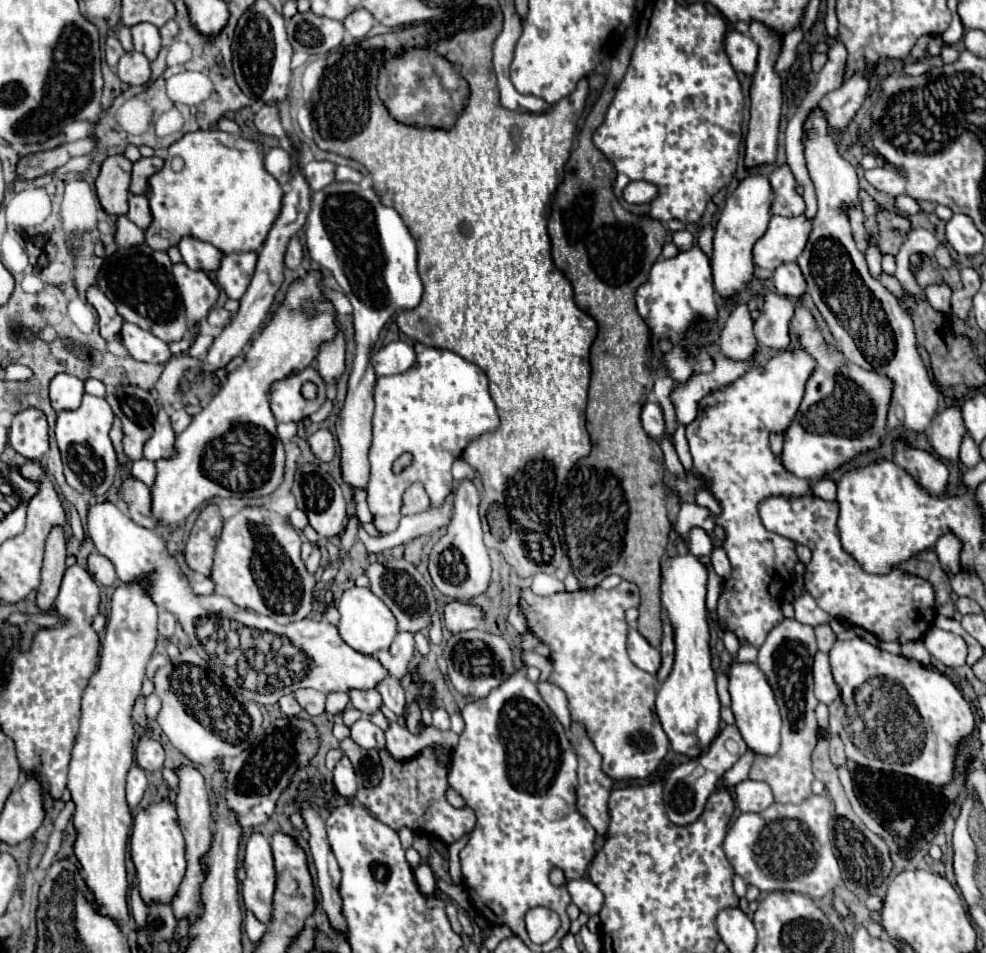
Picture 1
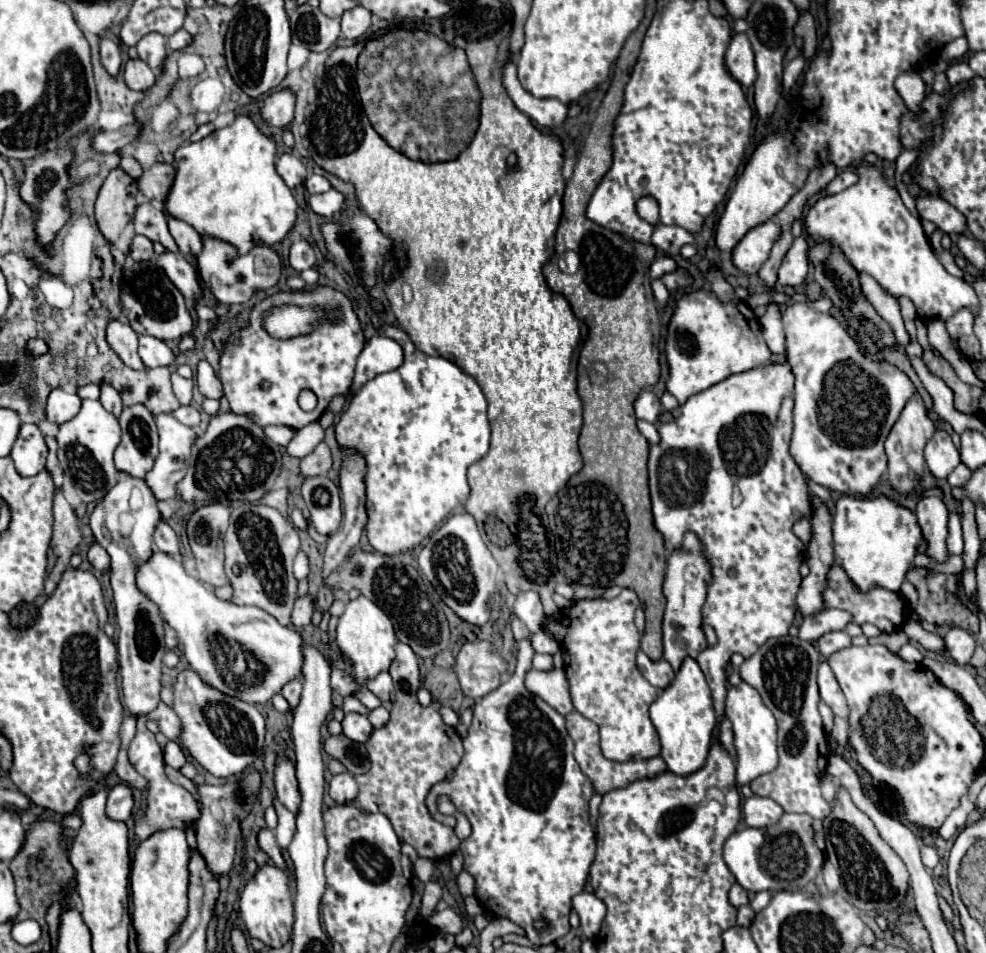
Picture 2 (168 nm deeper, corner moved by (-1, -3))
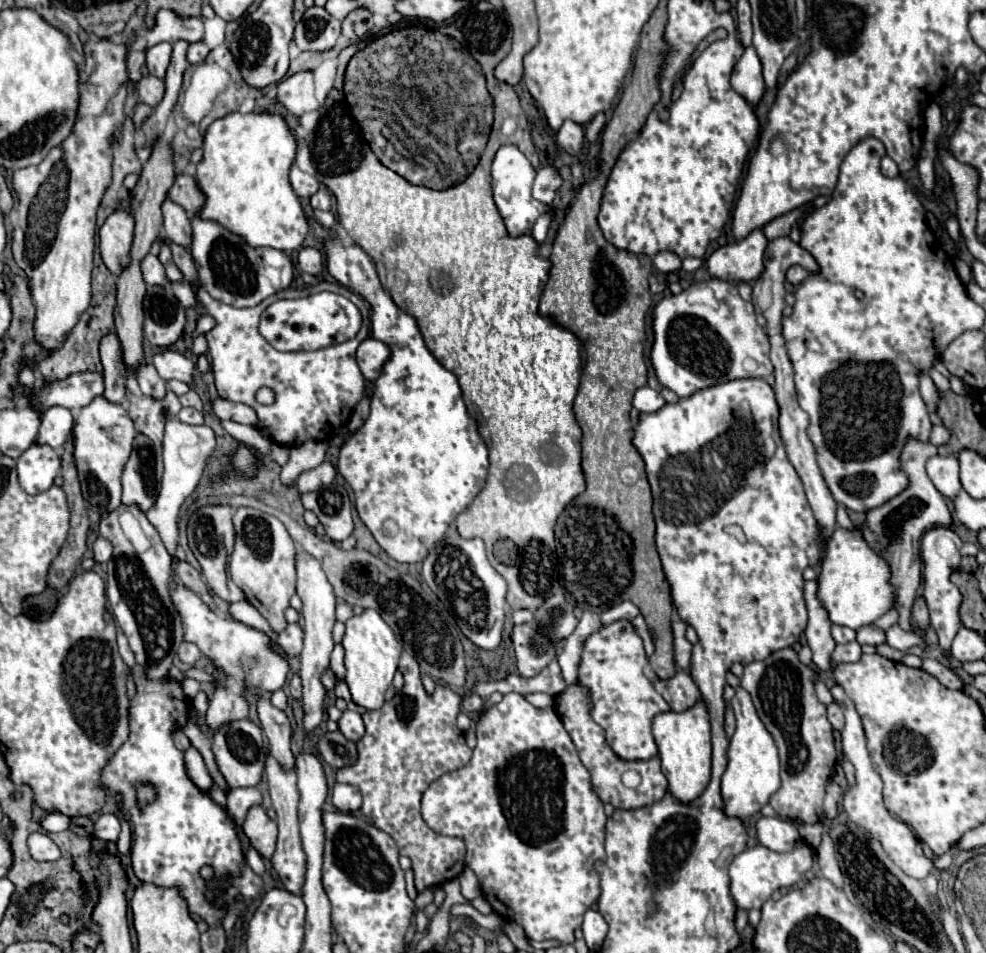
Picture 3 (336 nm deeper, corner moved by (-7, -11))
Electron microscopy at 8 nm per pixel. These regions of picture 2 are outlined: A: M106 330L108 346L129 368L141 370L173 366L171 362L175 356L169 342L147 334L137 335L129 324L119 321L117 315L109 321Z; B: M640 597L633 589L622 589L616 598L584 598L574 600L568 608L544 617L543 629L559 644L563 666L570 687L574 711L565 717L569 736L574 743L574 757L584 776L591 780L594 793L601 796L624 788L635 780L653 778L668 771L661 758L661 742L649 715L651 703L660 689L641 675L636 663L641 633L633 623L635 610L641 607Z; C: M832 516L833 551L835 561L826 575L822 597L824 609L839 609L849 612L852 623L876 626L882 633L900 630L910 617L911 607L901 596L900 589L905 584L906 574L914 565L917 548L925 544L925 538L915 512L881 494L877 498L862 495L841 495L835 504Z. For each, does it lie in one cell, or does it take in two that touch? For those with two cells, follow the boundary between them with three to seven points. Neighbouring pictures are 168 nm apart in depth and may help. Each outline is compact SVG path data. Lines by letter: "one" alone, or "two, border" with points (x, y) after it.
A: two, border (138, 335), (137, 354), (145, 366)
B: two, border (574, 711), (597, 725), (600, 751), (607, 758), (629, 761), (659, 755)
C: two, border (835, 560), (839, 562), (846, 574), (863, 591), (867, 591), (876, 585), (899, 591)

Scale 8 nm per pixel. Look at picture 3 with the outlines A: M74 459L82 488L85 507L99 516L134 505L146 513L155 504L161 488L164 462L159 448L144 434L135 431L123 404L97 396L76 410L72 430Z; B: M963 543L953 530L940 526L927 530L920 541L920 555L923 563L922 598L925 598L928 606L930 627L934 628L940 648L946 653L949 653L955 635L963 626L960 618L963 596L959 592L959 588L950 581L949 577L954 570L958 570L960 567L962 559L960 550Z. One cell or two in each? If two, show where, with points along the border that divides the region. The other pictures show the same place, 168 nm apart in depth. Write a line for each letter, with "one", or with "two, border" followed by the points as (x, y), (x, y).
A: two, border (137, 433), (132, 441), (130, 456), (120, 476), (120, 504), (122, 506)
B: one

